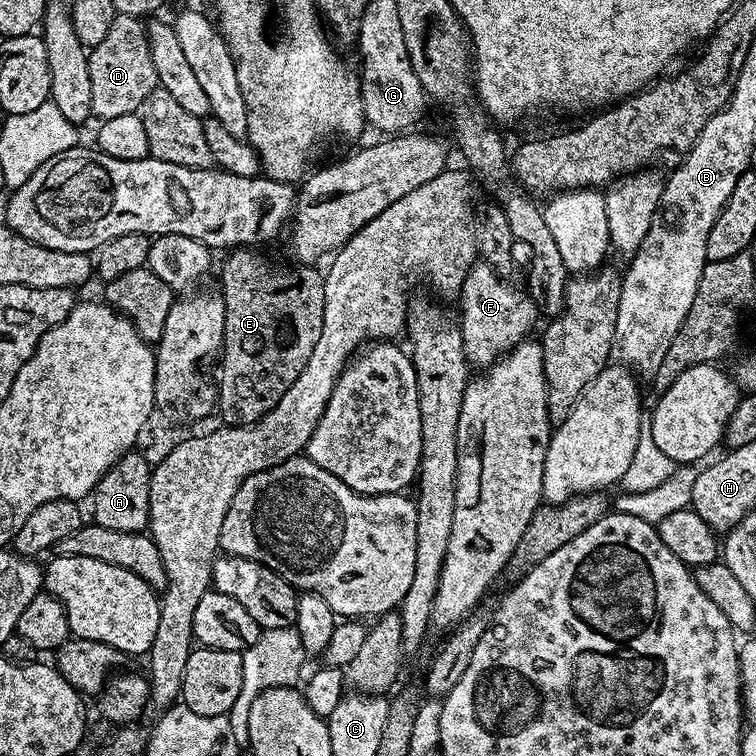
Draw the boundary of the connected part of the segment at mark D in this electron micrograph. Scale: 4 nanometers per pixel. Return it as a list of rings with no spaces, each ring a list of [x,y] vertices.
[[[117,14],[110,22],[106,38],[91,48],[88,54],[90,66],[90,91],[93,117],[103,122],[119,118],[122,114],[139,113],[142,102],[158,87],[158,74],[154,74],[154,62],[150,58],[148,29],[143,19]]]

